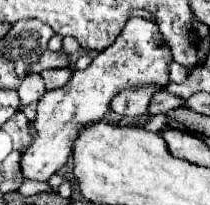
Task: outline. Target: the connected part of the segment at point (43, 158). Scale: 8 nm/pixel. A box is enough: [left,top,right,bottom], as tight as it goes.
[20,17,172,181]

